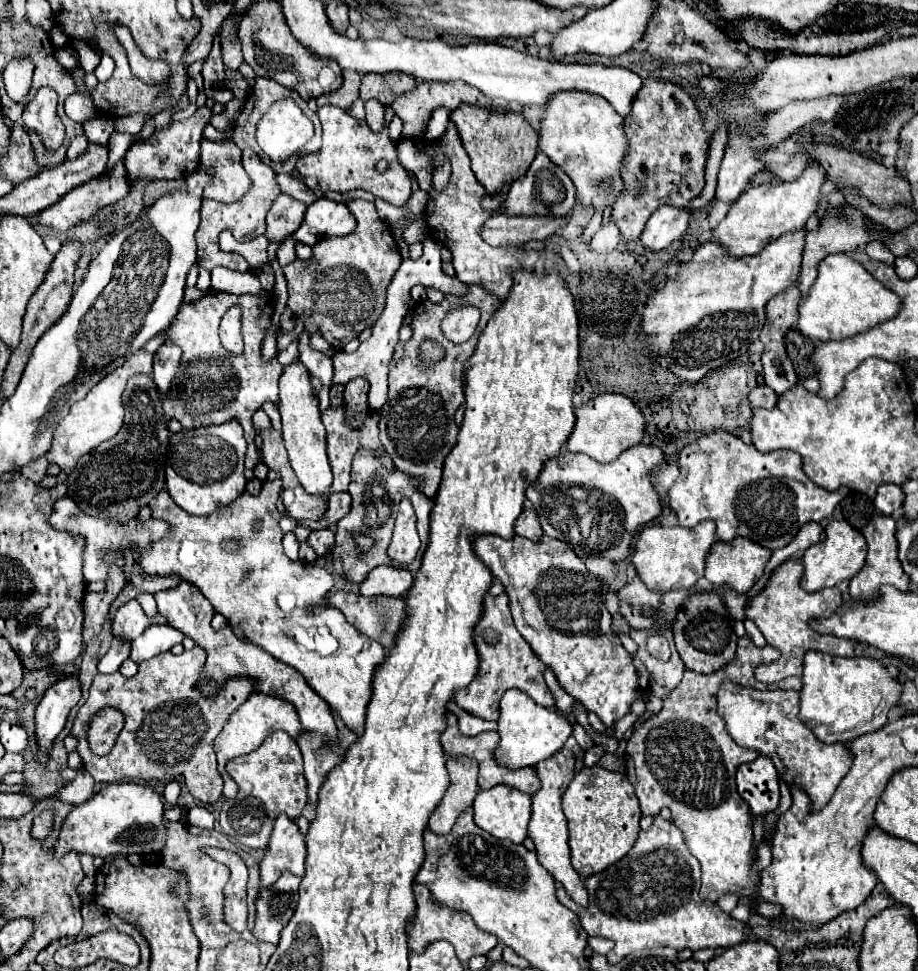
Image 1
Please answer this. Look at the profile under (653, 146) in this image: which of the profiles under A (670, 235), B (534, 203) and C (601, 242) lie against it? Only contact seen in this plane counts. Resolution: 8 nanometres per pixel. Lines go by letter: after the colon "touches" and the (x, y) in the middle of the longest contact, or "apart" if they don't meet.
A: touches (653, 213)
B: apart
C: touches (617, 227)

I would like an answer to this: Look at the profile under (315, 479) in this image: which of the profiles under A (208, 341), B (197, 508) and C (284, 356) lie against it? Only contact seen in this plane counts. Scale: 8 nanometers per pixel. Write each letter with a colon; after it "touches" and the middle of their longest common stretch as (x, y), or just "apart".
A: touches (278, 384)
B: apart
C: touches (291, 362)

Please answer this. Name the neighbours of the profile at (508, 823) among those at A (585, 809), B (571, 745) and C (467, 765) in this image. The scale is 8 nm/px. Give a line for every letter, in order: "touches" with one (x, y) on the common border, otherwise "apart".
A: apart
B: touches (530, 815)
C: touches (474, 799)

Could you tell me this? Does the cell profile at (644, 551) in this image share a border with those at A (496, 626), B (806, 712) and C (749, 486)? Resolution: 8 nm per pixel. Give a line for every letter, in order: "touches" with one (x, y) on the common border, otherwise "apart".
A: apart
B: apart
C: touches (699, 522)

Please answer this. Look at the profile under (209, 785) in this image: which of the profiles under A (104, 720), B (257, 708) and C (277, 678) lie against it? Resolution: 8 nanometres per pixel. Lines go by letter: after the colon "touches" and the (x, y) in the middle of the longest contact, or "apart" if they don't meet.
A: touches (115, 740)
B: touches (216, 737)
C: touches (226, 679)

